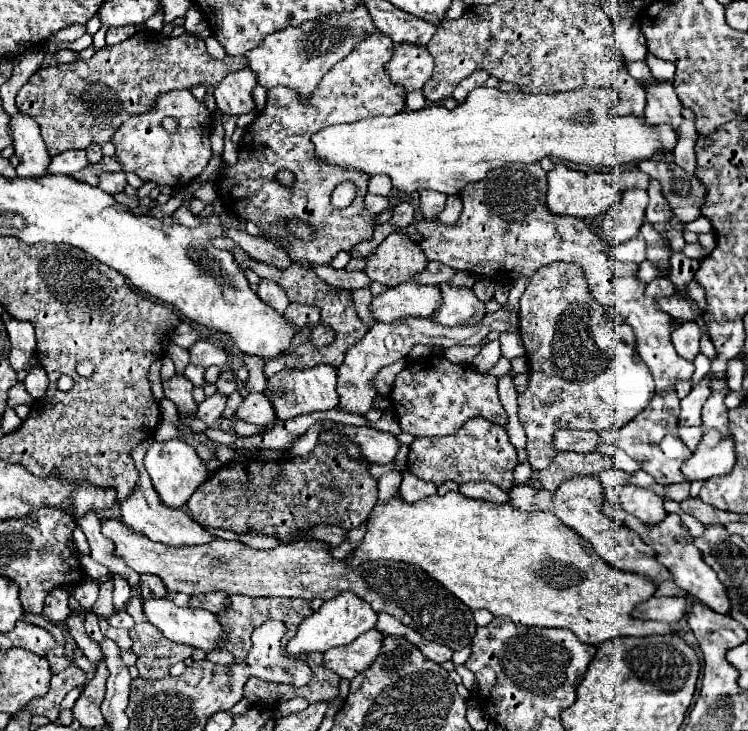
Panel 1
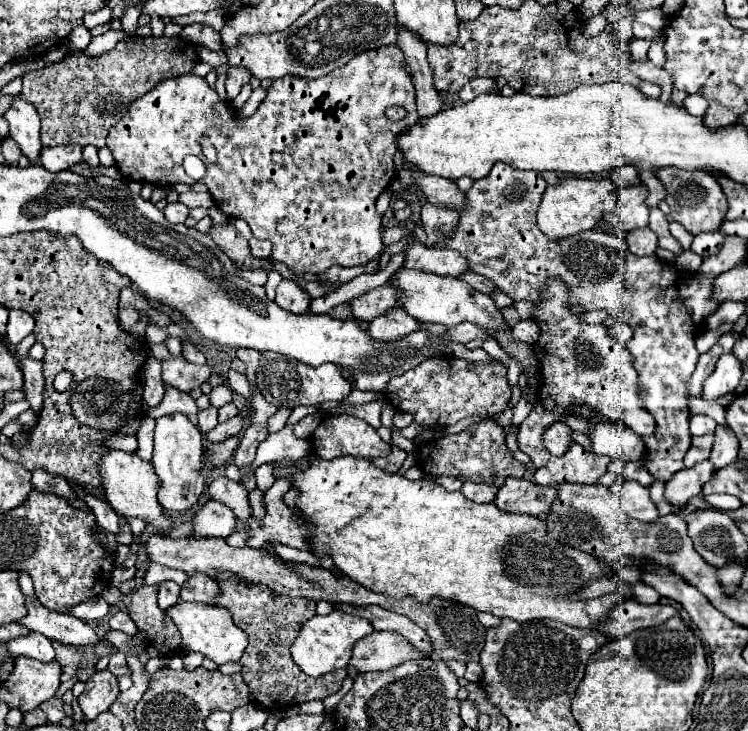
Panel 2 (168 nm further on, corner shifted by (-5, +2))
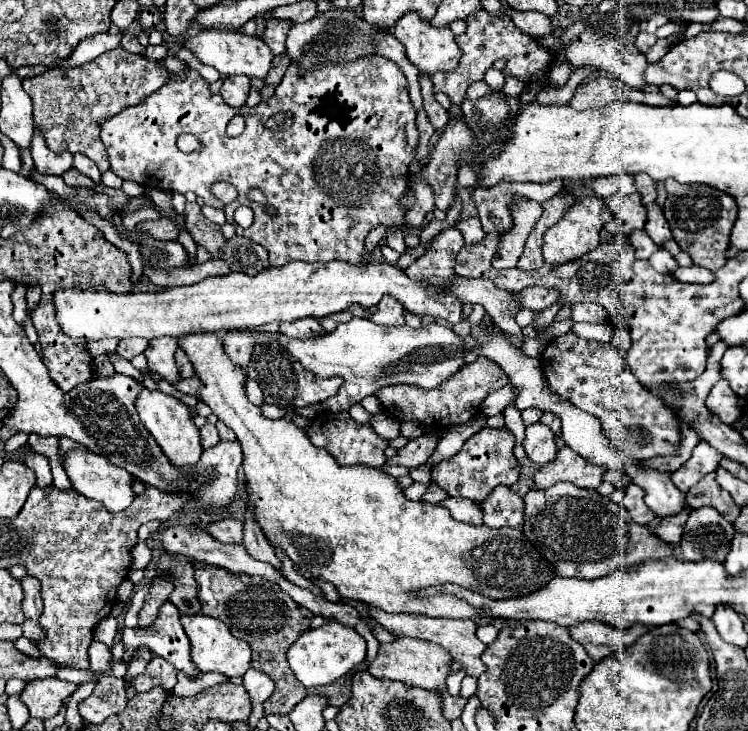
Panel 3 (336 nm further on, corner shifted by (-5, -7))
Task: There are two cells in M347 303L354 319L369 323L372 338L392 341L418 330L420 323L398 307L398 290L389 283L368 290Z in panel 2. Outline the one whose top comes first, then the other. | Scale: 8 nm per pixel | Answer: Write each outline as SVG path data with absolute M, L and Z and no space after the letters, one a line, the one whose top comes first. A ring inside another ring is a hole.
M389 283L368 290L347 303L350 313L354 319L371 322L391 308L398 307L398 290Z
M394 307L377 316L368 322L367 329L372 334L372 338L380 341L392 341L403 338L406 334L418 330L420 323L416 318L406 314L400 307Z

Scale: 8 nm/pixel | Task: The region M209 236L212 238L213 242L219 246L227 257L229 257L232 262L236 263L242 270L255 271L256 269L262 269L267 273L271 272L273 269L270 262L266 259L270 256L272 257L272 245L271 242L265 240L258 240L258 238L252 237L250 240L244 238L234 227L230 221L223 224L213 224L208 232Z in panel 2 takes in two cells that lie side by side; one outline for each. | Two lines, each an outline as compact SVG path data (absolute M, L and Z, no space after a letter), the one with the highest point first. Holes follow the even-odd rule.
M230 221L223 224L213 224L206 234L209 234L219 249L225 252L227 257L242 270L262 269L267 273L273 270L270 262L266 259L255 259L254 256L251 256L248 239L244 238Z
M252 237L248 240L248 247L251 256L254 256L255 259L267 259L270 256L272 257L271 242Z

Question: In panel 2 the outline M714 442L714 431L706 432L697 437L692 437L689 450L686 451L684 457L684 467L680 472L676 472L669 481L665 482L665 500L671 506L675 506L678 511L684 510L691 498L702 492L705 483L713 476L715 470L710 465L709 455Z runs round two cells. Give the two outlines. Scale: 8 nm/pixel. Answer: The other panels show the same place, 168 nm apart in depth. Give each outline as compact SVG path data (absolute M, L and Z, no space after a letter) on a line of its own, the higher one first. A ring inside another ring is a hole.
M714 431L706 432L697 437L692 437L689 450L684 457L684 468L693 469L693 466L709 459L710 450L714 442Z
M710 461L699 462L693 469L676 472L665 482L665 500L678 511L684 510L691 498L702 492L705 483L713 476L715 470Z

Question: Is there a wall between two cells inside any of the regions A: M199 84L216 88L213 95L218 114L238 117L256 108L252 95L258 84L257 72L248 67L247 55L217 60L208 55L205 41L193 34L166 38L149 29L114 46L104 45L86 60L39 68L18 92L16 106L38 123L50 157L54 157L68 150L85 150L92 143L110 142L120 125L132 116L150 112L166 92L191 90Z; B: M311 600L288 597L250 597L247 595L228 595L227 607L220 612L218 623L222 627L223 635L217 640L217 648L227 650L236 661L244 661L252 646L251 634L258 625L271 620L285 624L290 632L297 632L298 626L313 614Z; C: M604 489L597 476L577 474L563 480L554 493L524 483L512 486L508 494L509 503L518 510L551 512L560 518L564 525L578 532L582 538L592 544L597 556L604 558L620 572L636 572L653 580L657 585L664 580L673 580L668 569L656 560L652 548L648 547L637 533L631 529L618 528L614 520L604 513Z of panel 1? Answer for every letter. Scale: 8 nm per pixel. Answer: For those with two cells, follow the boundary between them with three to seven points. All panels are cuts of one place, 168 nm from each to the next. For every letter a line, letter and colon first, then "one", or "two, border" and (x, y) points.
A: two, border (247, 67), (231, 71), (214, 86)
B: one
C: one

